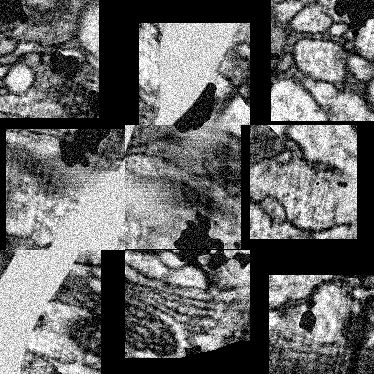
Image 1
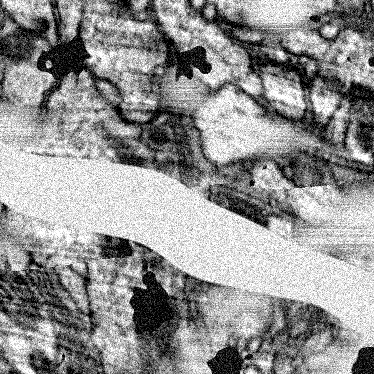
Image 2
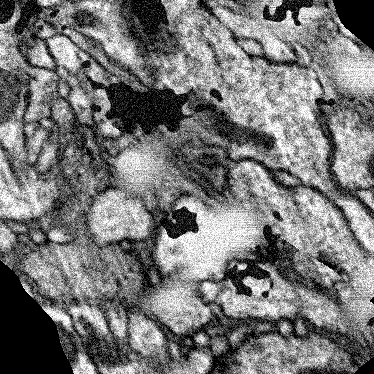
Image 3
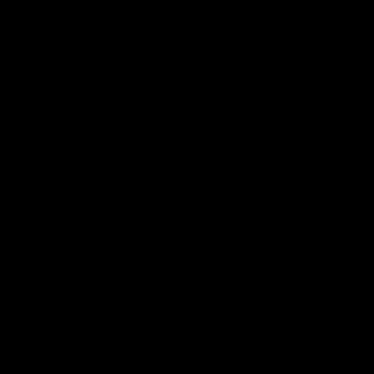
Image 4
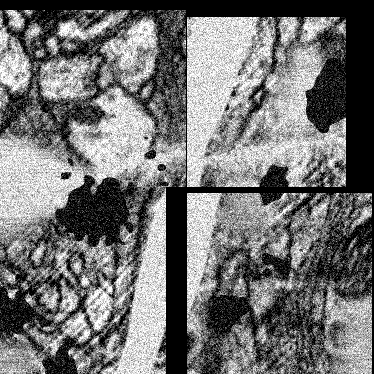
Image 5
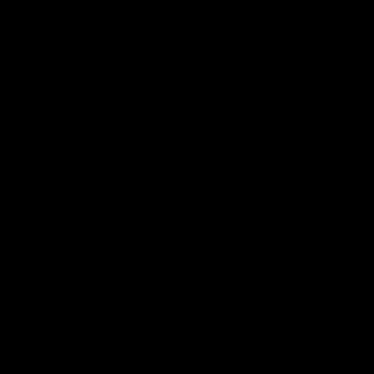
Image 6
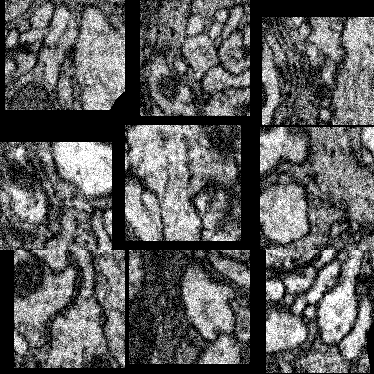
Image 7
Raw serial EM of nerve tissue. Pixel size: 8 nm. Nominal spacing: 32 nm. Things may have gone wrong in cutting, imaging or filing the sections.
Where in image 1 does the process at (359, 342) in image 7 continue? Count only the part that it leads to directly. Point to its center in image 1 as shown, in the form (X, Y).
(284, 12)

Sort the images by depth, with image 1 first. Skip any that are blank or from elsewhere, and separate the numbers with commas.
1, 2, 3, 5, 7

